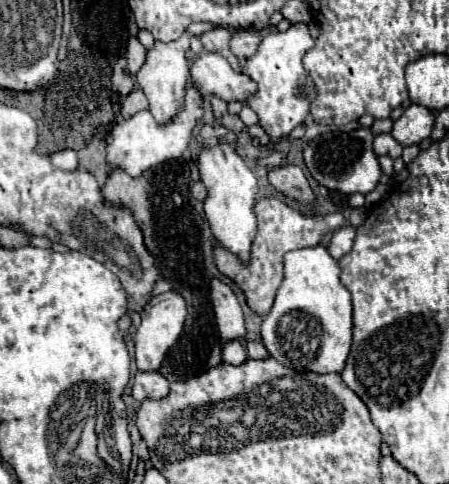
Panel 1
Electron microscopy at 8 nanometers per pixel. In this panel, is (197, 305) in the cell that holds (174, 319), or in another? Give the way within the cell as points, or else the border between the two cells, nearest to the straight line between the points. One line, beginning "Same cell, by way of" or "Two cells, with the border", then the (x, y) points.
Two cells, with the border (159, 371), (167, 352), (178, 342), (181, 332), (184, 330), (188, 314), (187, 303), (184, 297), (178, 291), (173, 290)

